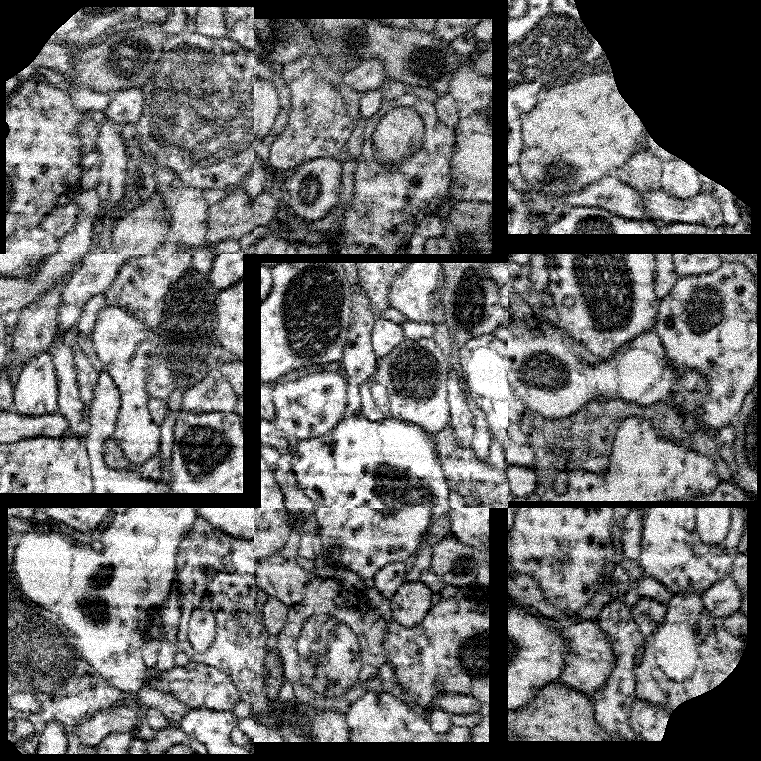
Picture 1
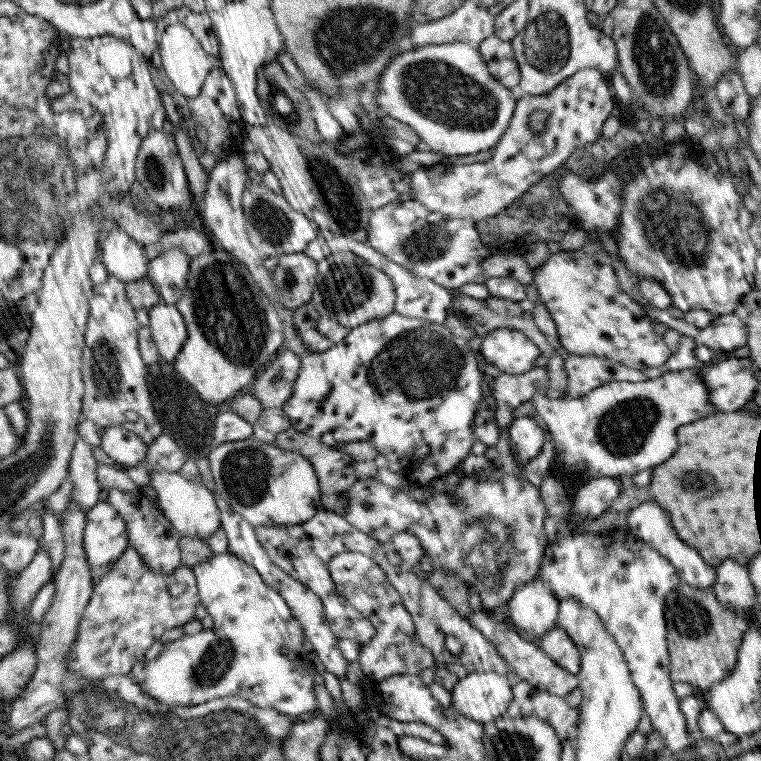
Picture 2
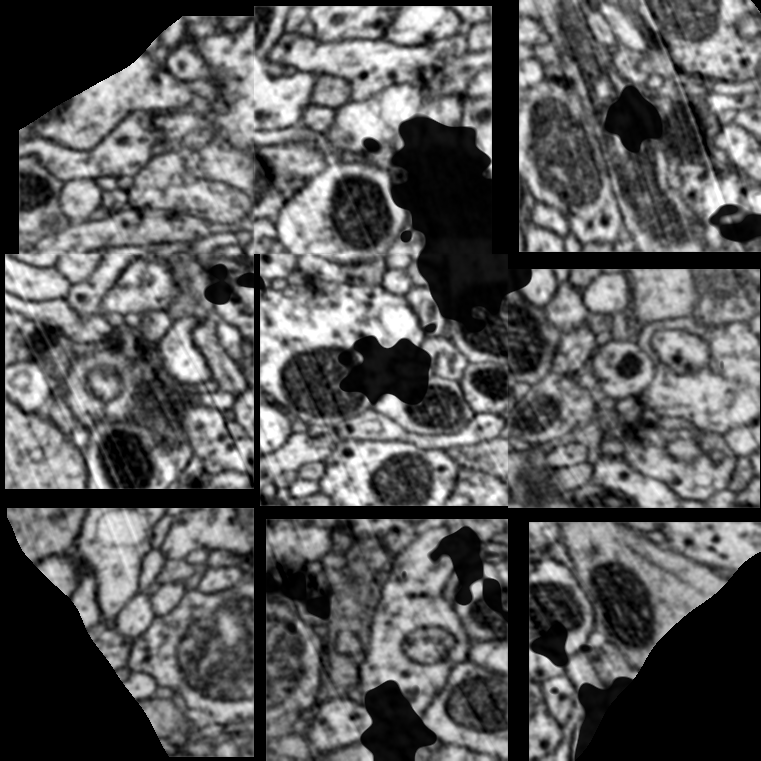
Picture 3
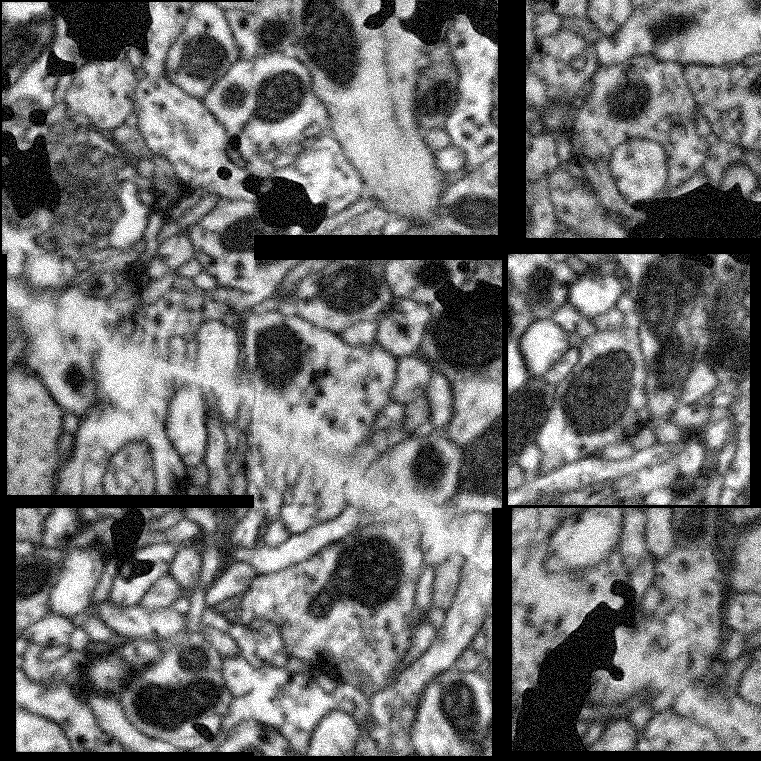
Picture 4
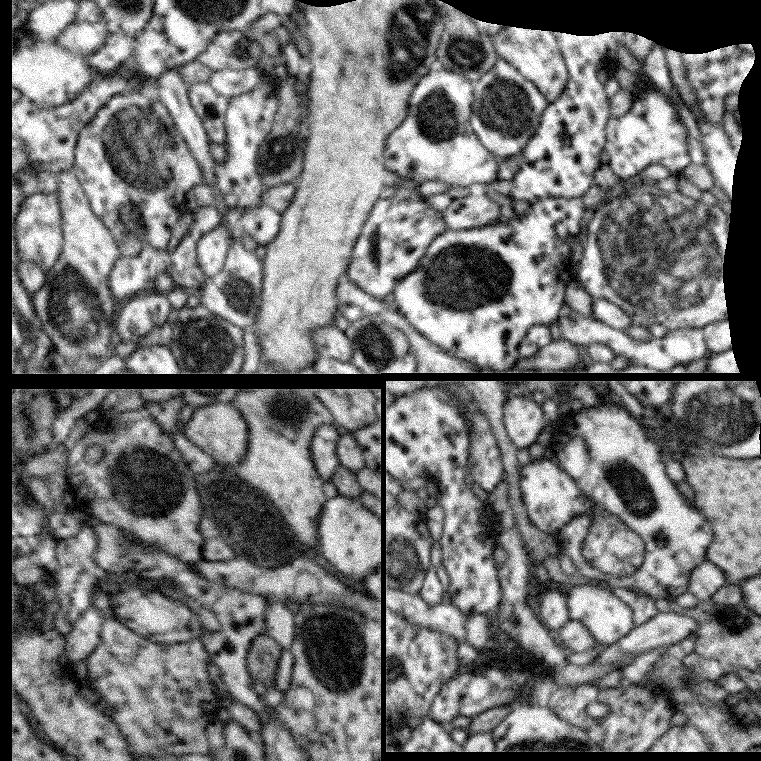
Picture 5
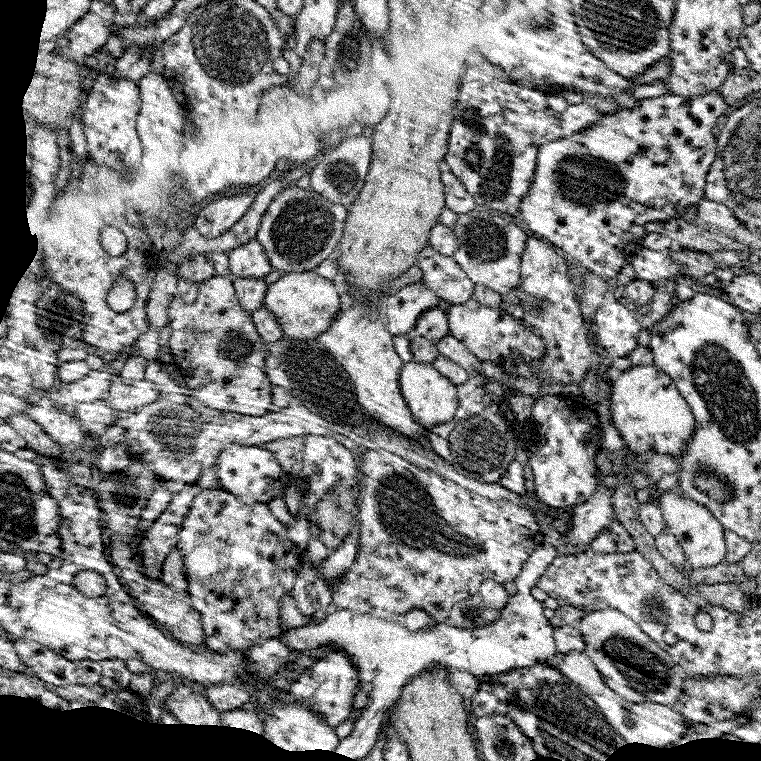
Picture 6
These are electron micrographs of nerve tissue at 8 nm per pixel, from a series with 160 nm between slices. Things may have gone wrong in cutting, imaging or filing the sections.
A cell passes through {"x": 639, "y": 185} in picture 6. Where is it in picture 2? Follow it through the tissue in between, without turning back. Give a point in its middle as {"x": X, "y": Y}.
{"x": 444, "y": 249}

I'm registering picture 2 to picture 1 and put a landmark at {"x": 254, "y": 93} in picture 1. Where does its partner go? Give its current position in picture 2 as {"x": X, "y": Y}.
{"x": 66, "y": 107}

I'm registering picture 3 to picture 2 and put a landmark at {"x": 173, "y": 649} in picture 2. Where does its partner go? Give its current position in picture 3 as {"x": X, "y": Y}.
{"x": 290, "y": 24}

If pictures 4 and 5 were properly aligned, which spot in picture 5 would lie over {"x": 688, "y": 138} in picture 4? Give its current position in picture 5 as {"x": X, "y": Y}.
{"x": 82, "y": 180}

